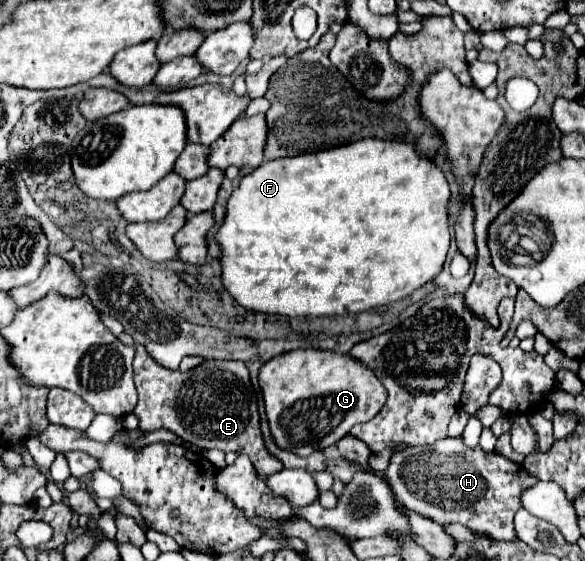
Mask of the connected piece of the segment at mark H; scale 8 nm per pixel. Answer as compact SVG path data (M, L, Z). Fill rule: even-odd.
M445 438L433 446L411 446L405 452L399 452L391 458L385 476L391 482L397 502L403 504L407 510L423 514L441 526L453 522L465 524L473 532L483 532L501 542L517 540L517 534L513 530L513 516L521 508L521 494L533 484L537 484L535 476L527 474L527 470L523 470L521 464L515 464L495 452L483 452L481 448L475 450L467 448L463 446L461 438Z

